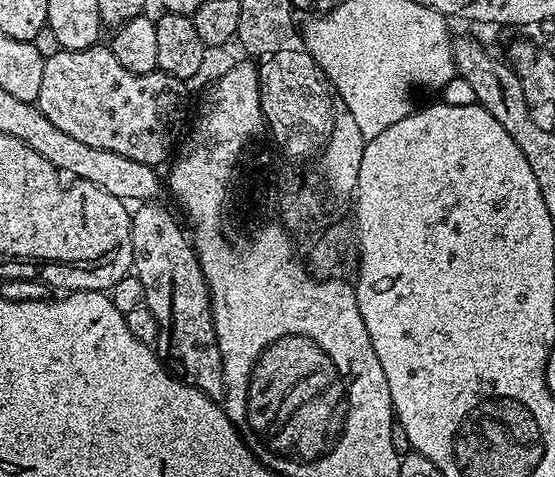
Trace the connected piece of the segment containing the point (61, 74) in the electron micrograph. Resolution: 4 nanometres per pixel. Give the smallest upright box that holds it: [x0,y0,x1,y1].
[36,46,188,166]

